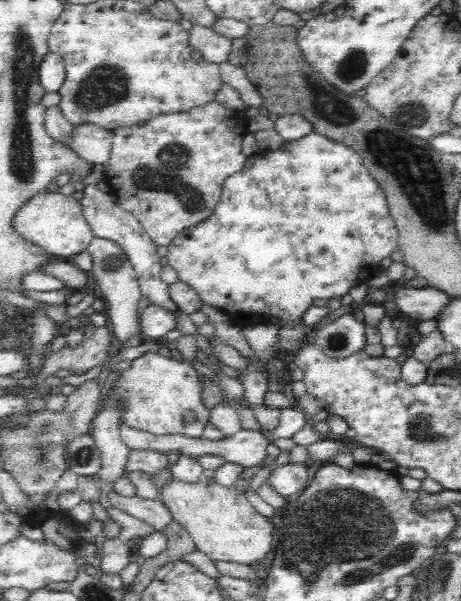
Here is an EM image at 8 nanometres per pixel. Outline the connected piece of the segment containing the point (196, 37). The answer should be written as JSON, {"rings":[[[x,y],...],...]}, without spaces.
{"rings":[[[194,25],[189,31],[189,43],[193,51],[198,51],[201,59],[209,63],[223,63],[231,53],[231,41],[219,35],[213,28]]]}

